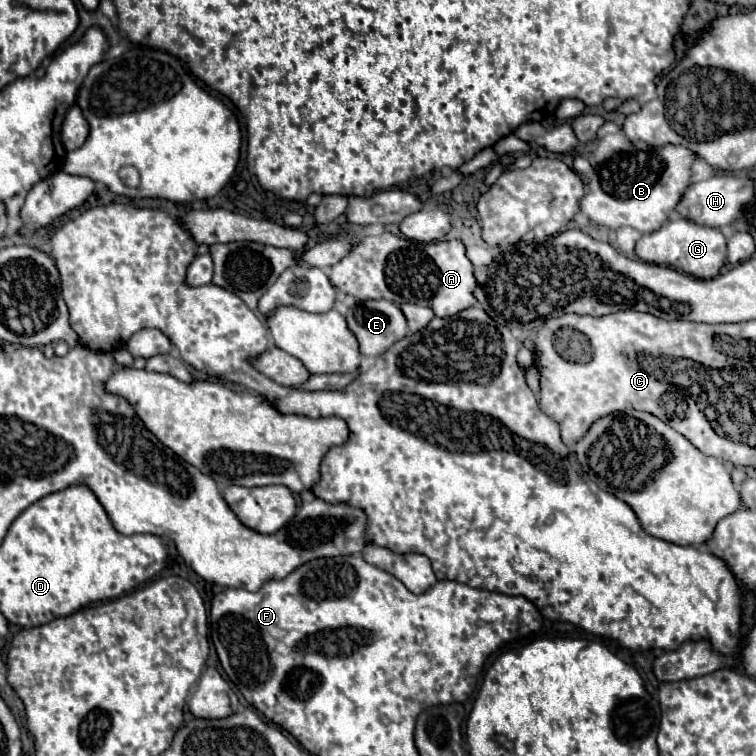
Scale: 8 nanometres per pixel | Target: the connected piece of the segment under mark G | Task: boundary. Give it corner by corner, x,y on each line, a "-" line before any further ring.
685,217
671,219
659,231
643,235
635,245
635,253
639,259
655,265
667,265
699,279
711,279
719,275
719,269
725,263
725,251
727,251
727,241
719,229
697,225

